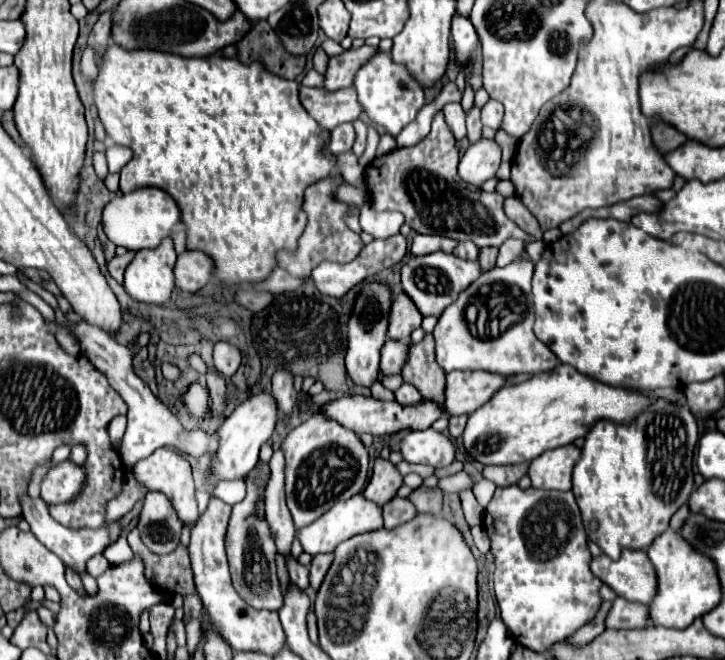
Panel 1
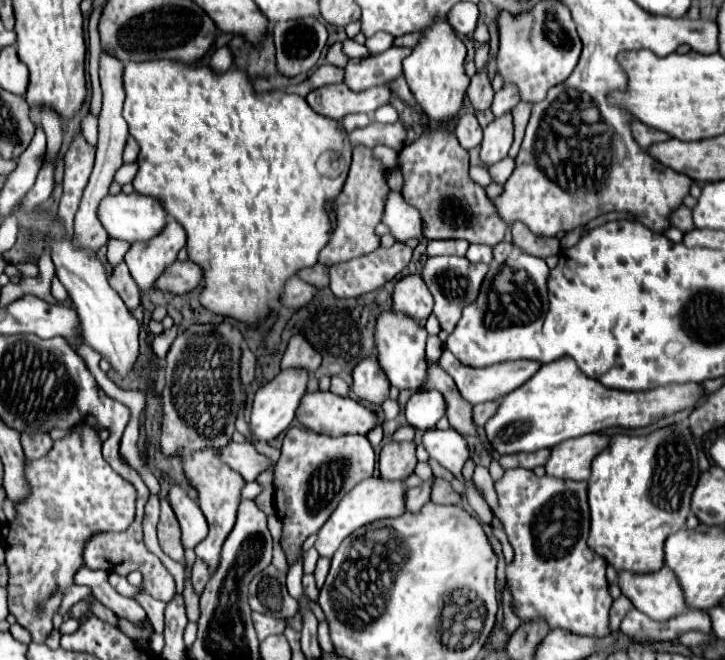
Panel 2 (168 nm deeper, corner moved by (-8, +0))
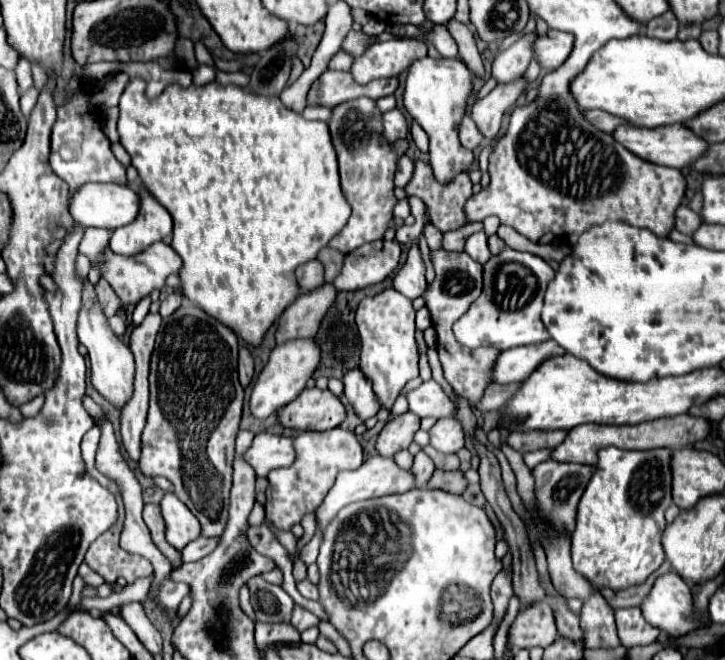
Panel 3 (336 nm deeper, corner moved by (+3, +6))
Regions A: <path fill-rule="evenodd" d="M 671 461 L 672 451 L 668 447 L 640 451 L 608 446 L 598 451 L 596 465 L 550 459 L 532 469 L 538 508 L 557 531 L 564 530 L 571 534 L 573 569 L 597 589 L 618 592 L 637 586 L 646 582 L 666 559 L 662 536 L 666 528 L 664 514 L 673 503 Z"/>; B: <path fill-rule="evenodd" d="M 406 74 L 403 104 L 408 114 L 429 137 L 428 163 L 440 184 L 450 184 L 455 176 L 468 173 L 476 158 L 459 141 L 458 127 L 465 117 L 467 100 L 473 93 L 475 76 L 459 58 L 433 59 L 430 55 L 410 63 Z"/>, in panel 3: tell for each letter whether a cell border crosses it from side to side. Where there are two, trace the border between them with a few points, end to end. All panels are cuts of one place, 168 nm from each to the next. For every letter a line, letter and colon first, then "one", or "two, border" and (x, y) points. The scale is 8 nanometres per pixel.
A: two, border (596, 465), (588, 484), (577, 502), (575, 523), (571, 534)
B: one

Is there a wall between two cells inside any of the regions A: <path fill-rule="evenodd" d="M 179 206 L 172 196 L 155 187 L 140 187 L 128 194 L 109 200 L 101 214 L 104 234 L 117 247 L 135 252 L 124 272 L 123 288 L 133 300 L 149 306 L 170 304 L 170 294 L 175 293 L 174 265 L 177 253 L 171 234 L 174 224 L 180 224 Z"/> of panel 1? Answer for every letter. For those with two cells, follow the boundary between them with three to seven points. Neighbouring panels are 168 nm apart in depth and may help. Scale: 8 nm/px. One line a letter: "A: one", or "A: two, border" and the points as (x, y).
A: two, border (170, 235), (154, 247), (142, 248), (135, 253)

